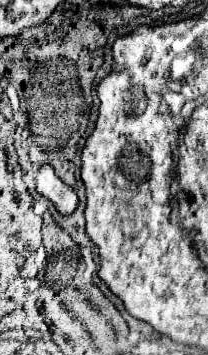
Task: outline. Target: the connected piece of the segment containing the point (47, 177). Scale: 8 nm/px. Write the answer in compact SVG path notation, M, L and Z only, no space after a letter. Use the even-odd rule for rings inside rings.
M41 164L39 166L39 170L35 174L35 188L43 198L51 200L53 206L61 214L71 214L77 206L75 190L71 190L67 184L63 184L59 180L59 176L55 174L51 164Z

